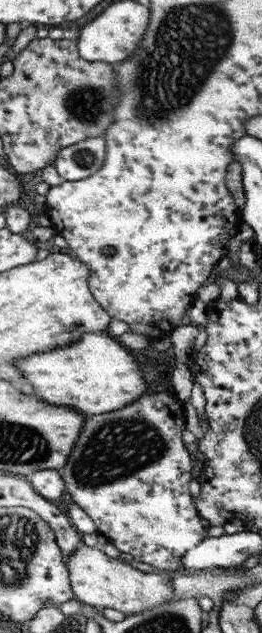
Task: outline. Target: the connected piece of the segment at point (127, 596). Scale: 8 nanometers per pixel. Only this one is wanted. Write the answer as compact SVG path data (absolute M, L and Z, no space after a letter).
M82 542L65 558L65 564L71 574L74 596L92 607L115 608L127 616L175 600L173 580L169 574L140 571L120 558L109 557L99 546L89 547Z

